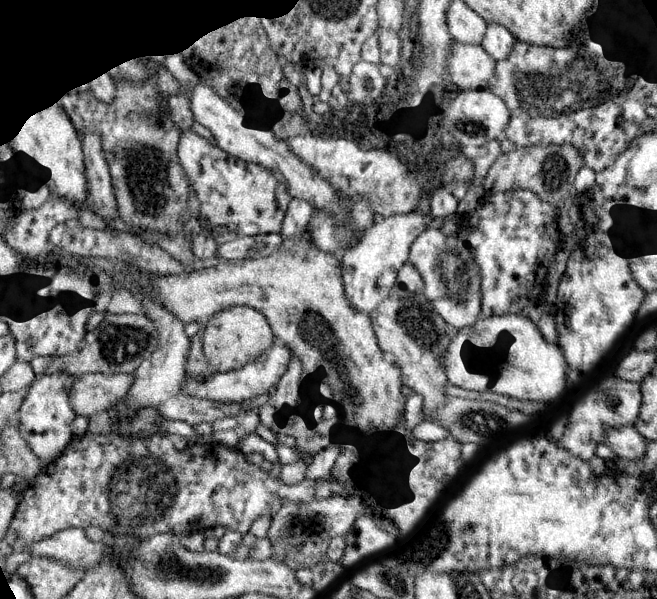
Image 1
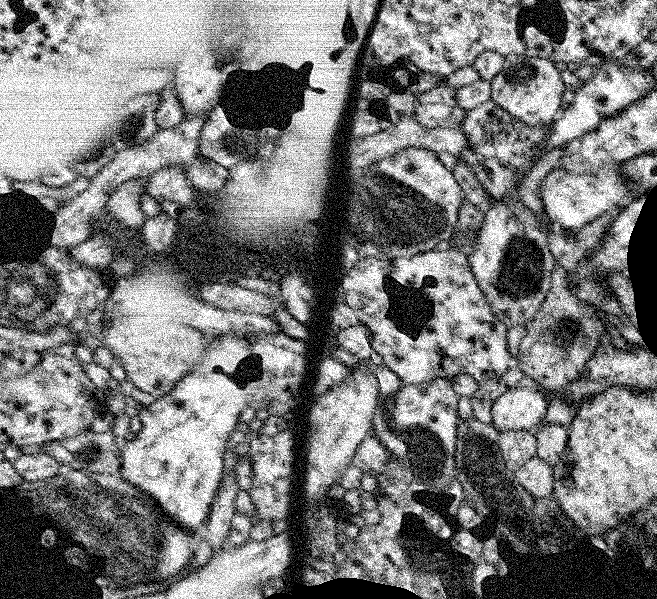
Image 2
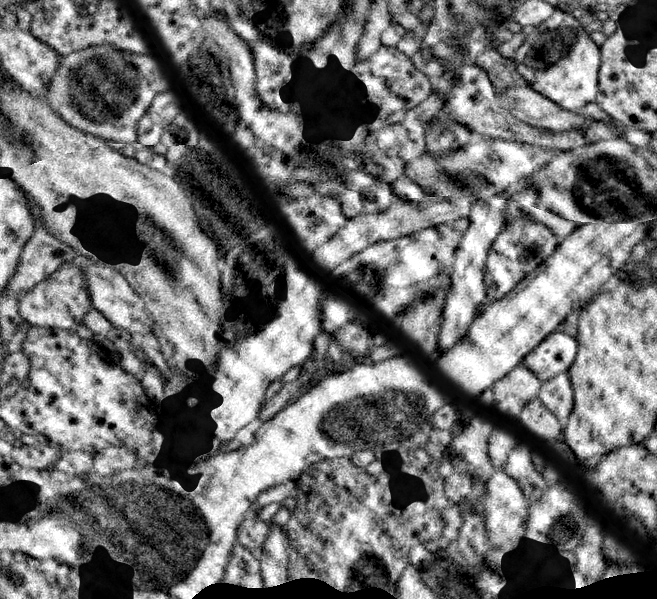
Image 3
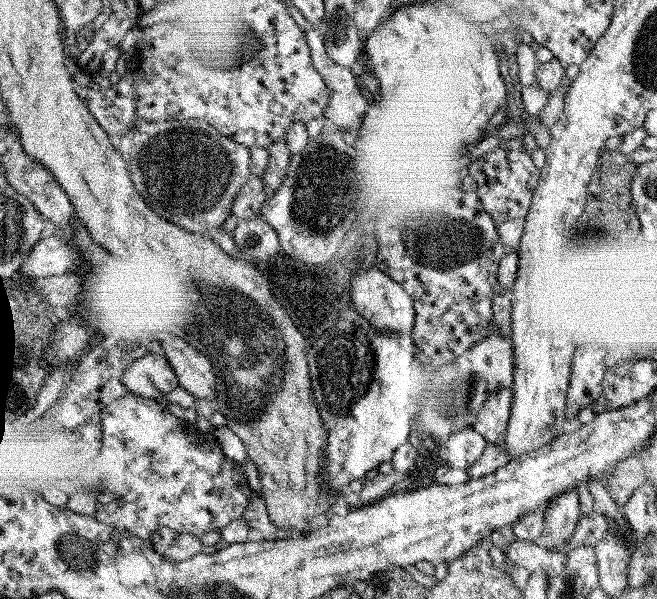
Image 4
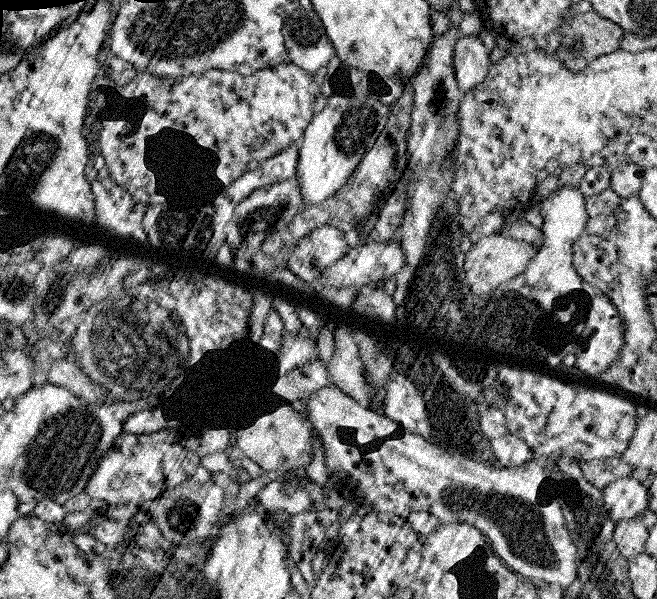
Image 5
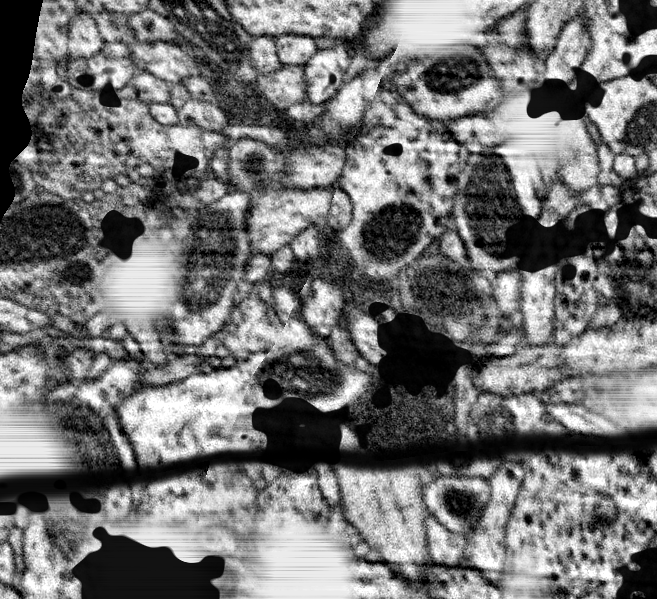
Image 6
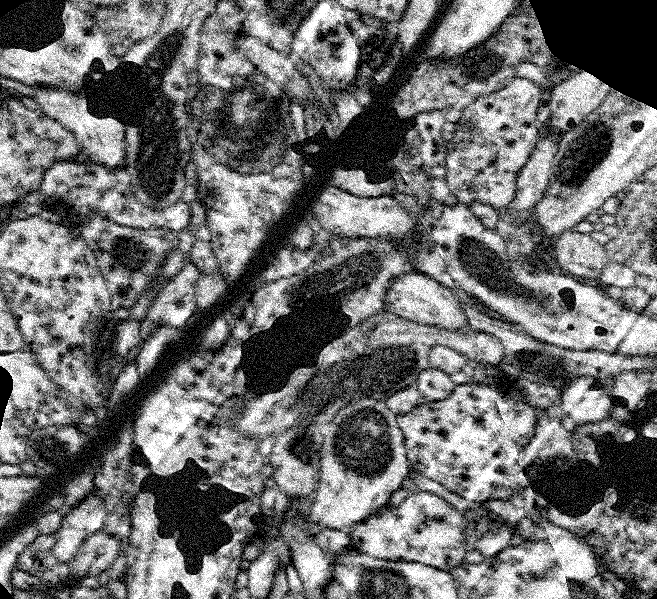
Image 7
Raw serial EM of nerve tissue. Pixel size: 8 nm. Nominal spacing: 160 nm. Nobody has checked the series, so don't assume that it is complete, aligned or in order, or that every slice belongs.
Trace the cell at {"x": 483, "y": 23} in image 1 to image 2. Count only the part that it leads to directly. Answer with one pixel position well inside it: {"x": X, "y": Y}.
{"x": 537, "y": 476}

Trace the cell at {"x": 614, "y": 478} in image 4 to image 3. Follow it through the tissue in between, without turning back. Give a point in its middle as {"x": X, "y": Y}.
{"x": 514, "y": 392}

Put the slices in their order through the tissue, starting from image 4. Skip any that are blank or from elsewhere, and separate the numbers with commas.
4, 3, 6, 2, 5, 7, 1

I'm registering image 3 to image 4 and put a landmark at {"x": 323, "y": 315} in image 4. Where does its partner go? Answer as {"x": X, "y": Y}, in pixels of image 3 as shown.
{"x": 234, "y": 208}

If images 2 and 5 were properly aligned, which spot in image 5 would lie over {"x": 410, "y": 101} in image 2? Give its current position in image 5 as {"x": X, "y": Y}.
{"x": 548, "y": 205}

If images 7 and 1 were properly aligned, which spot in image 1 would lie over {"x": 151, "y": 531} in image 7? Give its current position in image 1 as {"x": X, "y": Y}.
{"x": 556, "y": 542}

